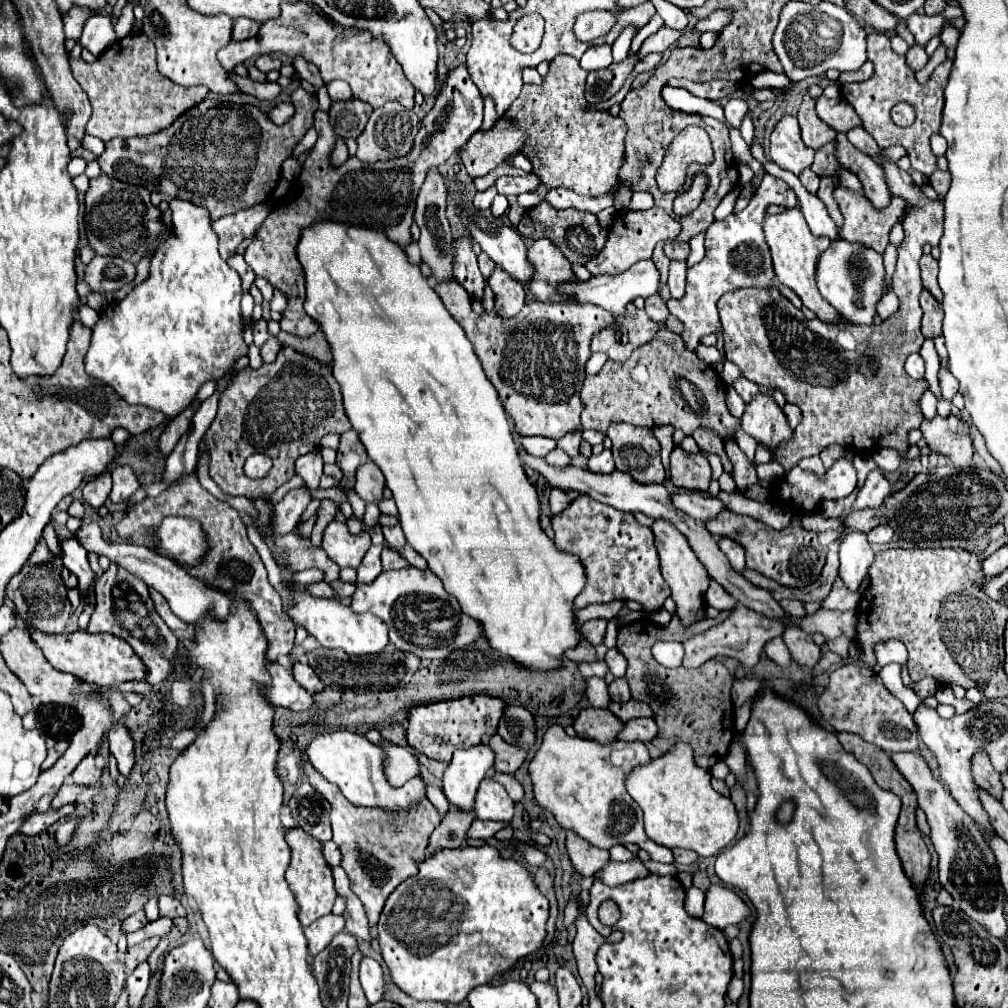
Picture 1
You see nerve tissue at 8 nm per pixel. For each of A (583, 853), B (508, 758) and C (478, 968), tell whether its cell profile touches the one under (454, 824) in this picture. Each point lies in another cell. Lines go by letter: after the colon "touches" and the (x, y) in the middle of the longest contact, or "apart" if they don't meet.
A: apart
B: apart
C: touches (446, 847)

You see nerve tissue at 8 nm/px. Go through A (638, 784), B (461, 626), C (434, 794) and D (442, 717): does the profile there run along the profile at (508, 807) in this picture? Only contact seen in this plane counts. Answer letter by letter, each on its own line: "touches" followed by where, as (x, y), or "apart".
A: apart
B: apart
C: apart
D: apart

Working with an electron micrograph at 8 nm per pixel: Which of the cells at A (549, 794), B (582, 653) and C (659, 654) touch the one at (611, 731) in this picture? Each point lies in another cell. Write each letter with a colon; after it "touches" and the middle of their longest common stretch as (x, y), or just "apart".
A: touches (588, 739)
B: apart
C: apart

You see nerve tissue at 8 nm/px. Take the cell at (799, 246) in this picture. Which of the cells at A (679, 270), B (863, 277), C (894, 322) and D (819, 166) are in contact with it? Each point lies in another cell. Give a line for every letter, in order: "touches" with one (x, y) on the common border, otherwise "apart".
A: apart
B: touches (820, 292)
C: touches (830, 323)
D: apart

